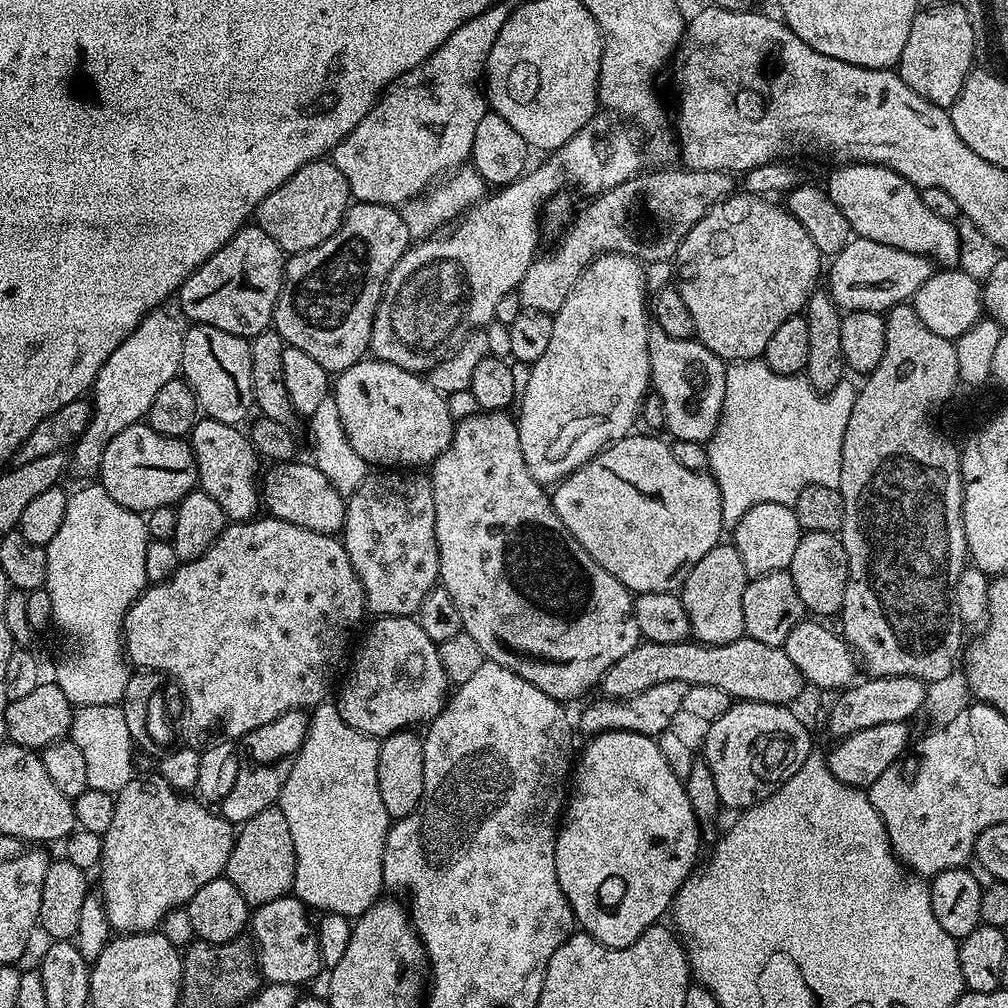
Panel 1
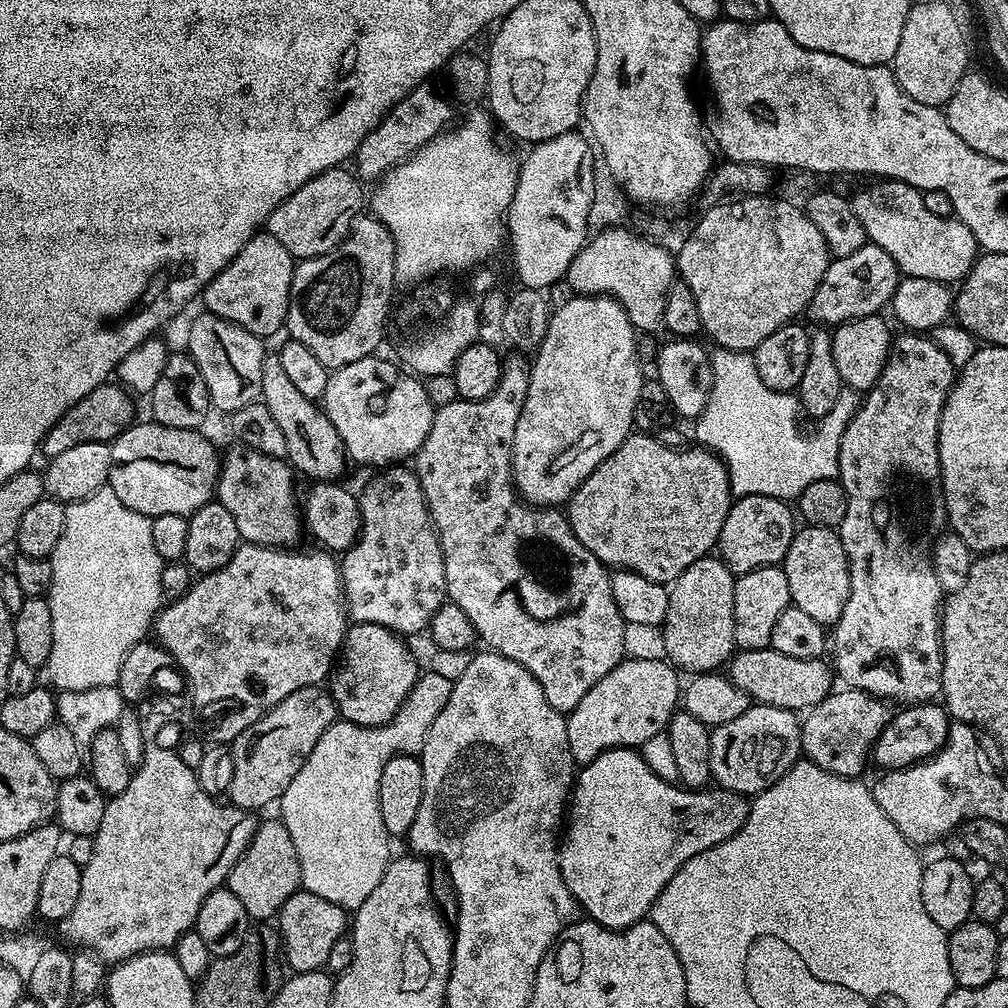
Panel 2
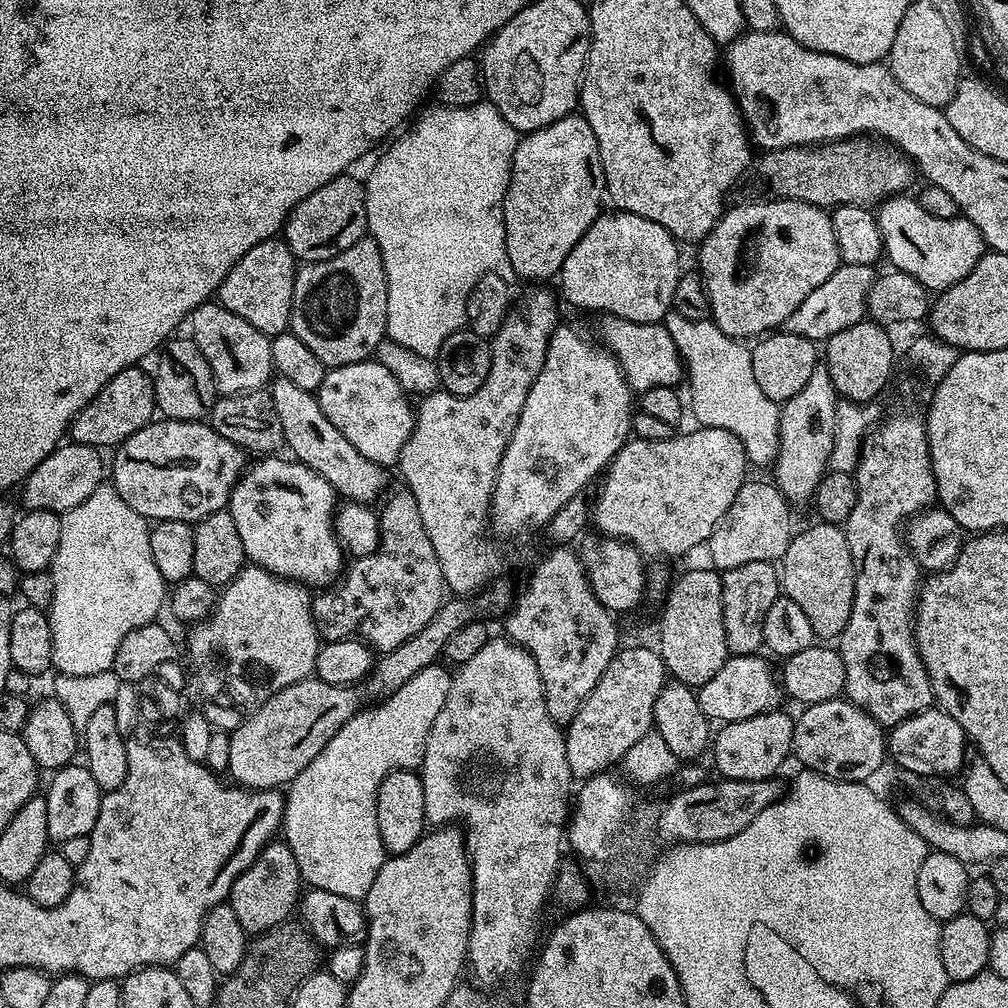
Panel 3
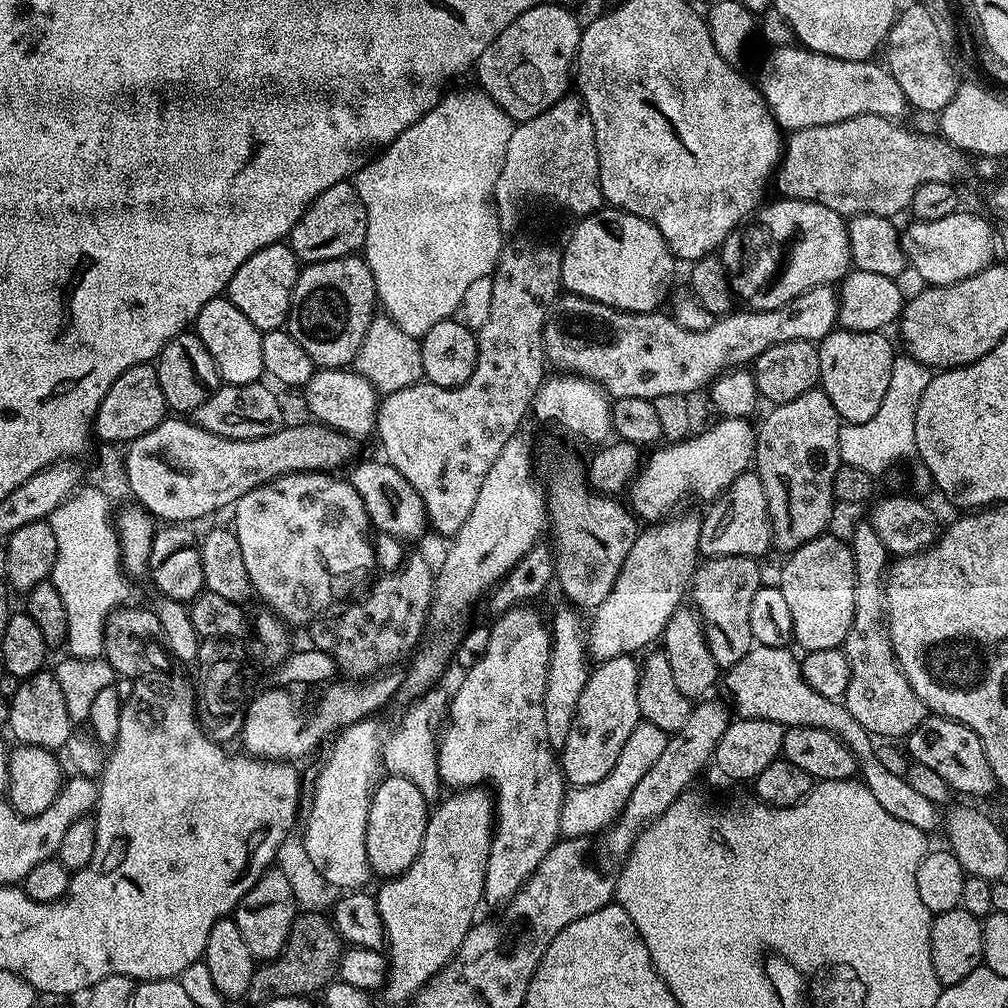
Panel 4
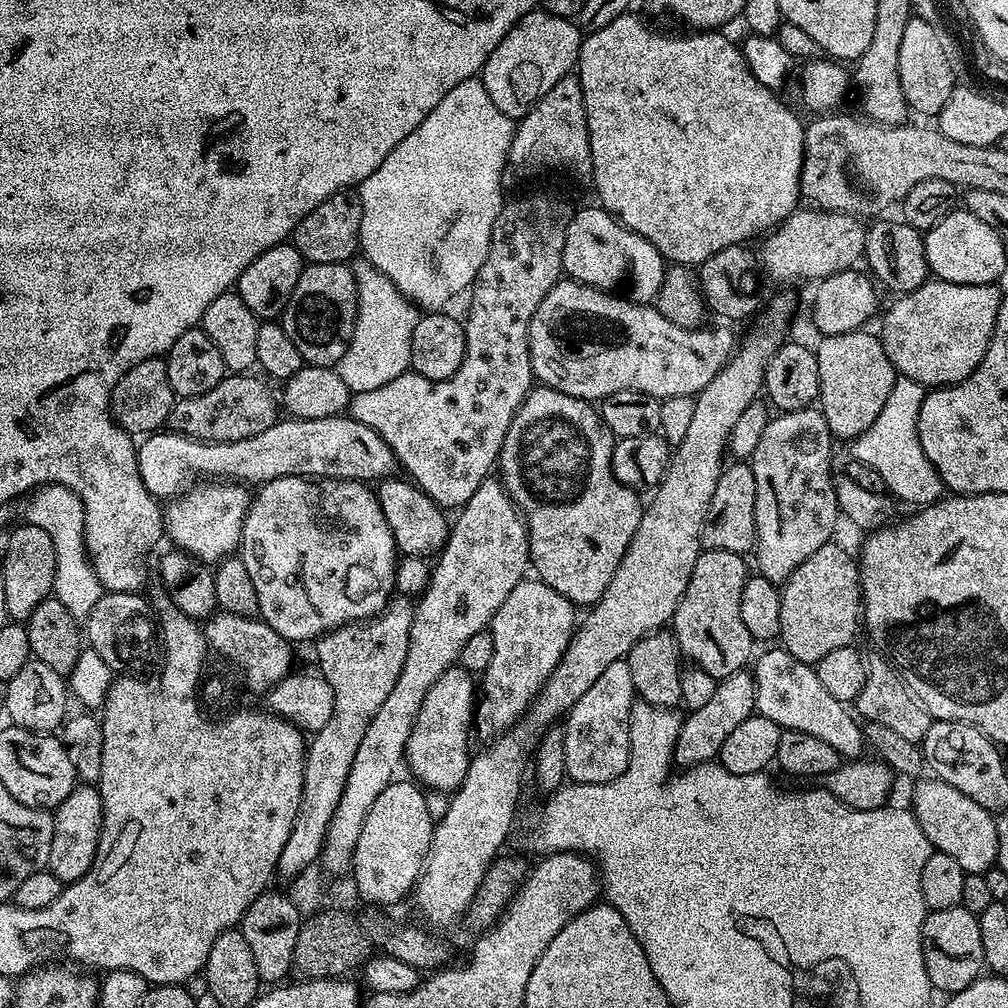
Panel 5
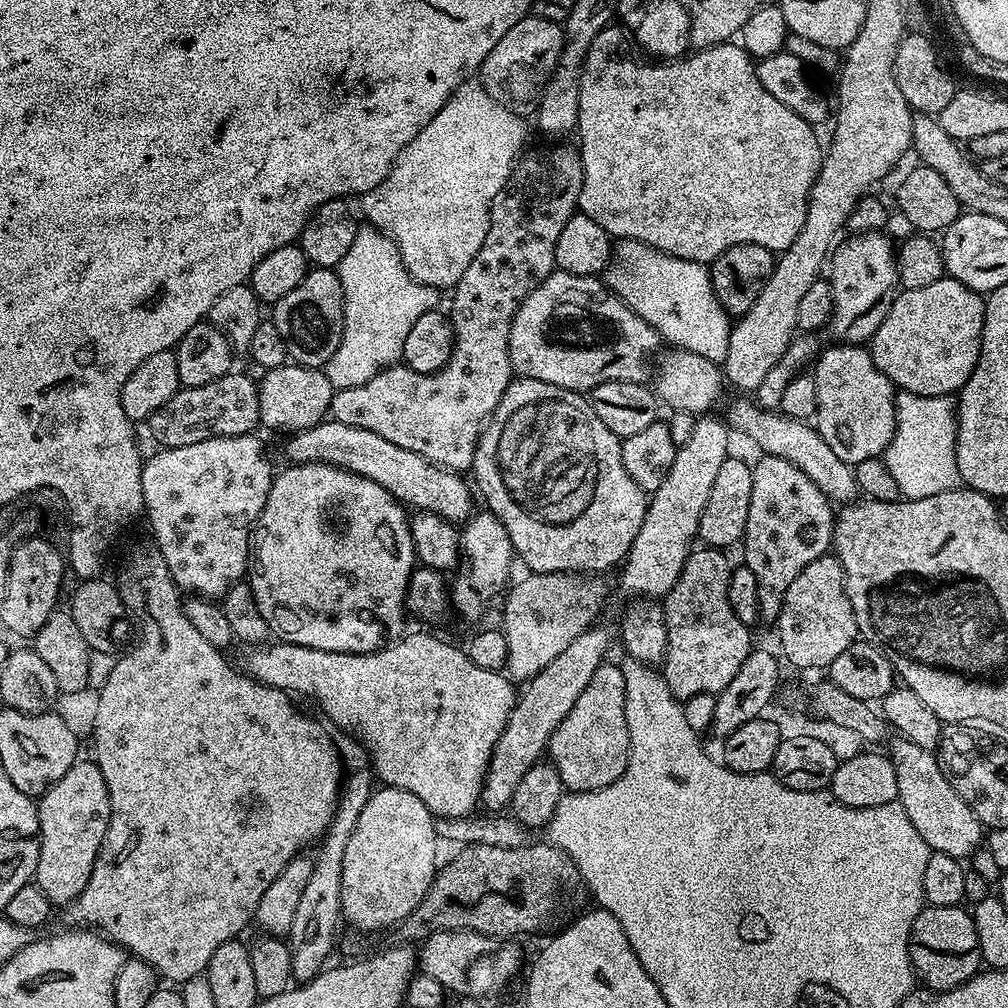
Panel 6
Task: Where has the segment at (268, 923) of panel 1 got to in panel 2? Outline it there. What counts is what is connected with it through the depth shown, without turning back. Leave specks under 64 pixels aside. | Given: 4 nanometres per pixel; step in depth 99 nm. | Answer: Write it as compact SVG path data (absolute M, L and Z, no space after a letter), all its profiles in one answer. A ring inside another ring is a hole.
M303 890L290 894L278 913L278 935L282 945L282 960L292 967L293 973L315 972L325 967L330 950L334 950L334 942L345 939L350 928L350 916L342 906L334 906L334 902L326 902L326 898L318 898L318 894L310 894Z

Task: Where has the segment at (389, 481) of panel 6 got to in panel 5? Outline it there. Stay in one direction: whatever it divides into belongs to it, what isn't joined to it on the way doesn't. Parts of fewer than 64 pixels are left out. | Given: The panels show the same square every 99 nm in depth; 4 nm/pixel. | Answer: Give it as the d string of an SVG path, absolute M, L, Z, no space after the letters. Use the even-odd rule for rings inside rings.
M341 414L338 416L331 416L330 418L314 418L313 420L297 420L295 418L280 418L274 426L270 426L270 430L262 430L262 434L254 434L254 438L246 438L245 440L239 440L238 442L226 442L225 444L209 444L202 440L192 440L188 436L183 436L177 432L171 430L161 430L159 432L151 433L147 437L148 440L145 444L139 445L136 461L138 462L138 470L142 474L142 482L146 486L146 490L150 490L150 494L157 498L166 498L169 496L179 495L180 492L185 491L189 485L188 475L200 476L196 478L202 478L204 474L208 474L210 478L217 478L220 480L235 480L243 482L248 486L259 486L262 484L269 484L274 482L278 478L286 478L287 476L307 476L309 478L319 478L322 480L359 480L361 482L379 482L385 478L393 475L392 471L397 471L398 465L396 462L396 455L390 450L390 446L386 446L384 439L375 432L370 426L366 426L362 422L353 420L351 415Z

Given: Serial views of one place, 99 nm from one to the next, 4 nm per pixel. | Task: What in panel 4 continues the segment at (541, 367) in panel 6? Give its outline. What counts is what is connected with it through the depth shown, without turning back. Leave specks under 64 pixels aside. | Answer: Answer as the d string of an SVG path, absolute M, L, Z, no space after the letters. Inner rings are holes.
M823 284L814 290L806 290L798 298L794 298L786 306L754 312L751 310L733 311L727 316L713 319L712 325L705 332L691 332L676 324L671 315L663 311L655 312L623 312L610 306L602 306L602 302L594 302L590 298L582 298L571 294L559 297L554 311L544 324L544 355L553 369L564 374L584 376L603 387L609 397L646 398L653 401L662 394L678 394L688 396L700 387L716 379L725 370L737 366L751 365L770 346L778 346L778 342L794 342L825 340L837 327L840 319L840 297L835 287Z

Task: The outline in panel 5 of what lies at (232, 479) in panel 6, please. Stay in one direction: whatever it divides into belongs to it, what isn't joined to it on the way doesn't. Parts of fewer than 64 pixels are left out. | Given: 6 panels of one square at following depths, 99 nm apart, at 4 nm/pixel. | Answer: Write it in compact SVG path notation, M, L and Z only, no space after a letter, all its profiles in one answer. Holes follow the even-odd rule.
M200 482L197 488L189 487L175 498L167 501L163 509L164 531L167 539L172 539L177 549L188 552L198 560L203 560L209 566L215 566L228 559L241 547L240 539L244 529L244 519L248 508L252 505L253 493L240 482Z

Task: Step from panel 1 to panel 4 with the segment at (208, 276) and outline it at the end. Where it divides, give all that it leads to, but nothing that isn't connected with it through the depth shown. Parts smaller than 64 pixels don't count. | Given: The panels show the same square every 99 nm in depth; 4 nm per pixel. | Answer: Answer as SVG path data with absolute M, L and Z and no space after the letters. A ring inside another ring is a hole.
M287 243L266 246L234 270L234 278L230 278L226 289L227 298L238 306L238 310L242 310L242 314L246 314L246 318L250 318L250 322L254 322L261 333L283 329L288 323L292 291L301 267L301 261L297 260Z

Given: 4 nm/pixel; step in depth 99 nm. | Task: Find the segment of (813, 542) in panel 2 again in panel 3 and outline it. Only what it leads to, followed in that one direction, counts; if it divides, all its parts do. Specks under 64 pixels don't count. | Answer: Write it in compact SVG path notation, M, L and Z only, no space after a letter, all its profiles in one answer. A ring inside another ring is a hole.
M816 522L813 528L795 533L786 546L786 554L778 561L780 586L783 595L789 596L810 618L813 637L828 642L839 637L850 618L854 602L856 571L850 554L850 546L844 537L844 529L838 524Z

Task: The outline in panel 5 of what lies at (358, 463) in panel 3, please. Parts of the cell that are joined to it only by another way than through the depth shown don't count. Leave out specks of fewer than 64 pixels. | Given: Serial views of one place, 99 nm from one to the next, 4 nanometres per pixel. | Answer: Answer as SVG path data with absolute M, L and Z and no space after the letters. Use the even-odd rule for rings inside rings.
M385 478L375 485L376 501L382 506L382 514L386 518L386 526L390 526L390 534L396 543L397 553L406 556L431 557L439 553L448 540L450 520L445 509L434 503L426 493L417 488L407 478Z

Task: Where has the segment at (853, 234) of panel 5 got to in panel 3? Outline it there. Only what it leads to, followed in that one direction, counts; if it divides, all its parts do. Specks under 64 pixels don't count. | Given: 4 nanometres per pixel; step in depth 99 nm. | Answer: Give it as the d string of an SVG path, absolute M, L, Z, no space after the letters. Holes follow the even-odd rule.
M797 200L743 203L737 208L729 207L714 230L710 230L708 237L698 244L698 271L710 302L710 319L716 323L718 330L722 330L722 334L741 342L747 341L747 336L760 338L787 325L790 314L794 314L794 310L806 302L806 297L813 290L818 290L818 286L822 286L822 282L826 282L842 263L838 238L834 238L832 217L825 209Z

